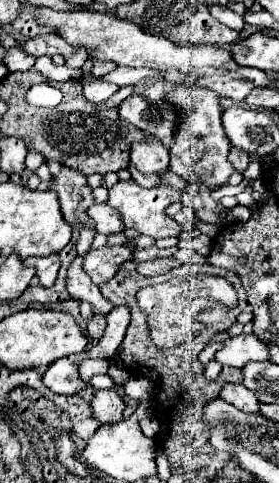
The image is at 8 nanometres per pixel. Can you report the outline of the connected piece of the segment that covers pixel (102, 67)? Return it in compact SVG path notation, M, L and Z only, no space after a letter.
M94 61L94 67L92 67L92 77L104 77L106 73L110 73L112 69L116 69L116 65L112 61Z

